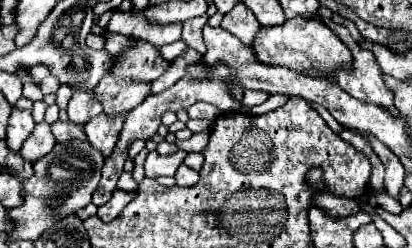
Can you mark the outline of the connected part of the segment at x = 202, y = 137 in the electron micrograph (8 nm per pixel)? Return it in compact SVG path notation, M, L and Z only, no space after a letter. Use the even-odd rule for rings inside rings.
M195 133L191 139L187 139L187 141L179 141L177 139L177 147L179 149L183 149L183 151L203 151L203 147L207 145L207 141L209 141L209 133Z

